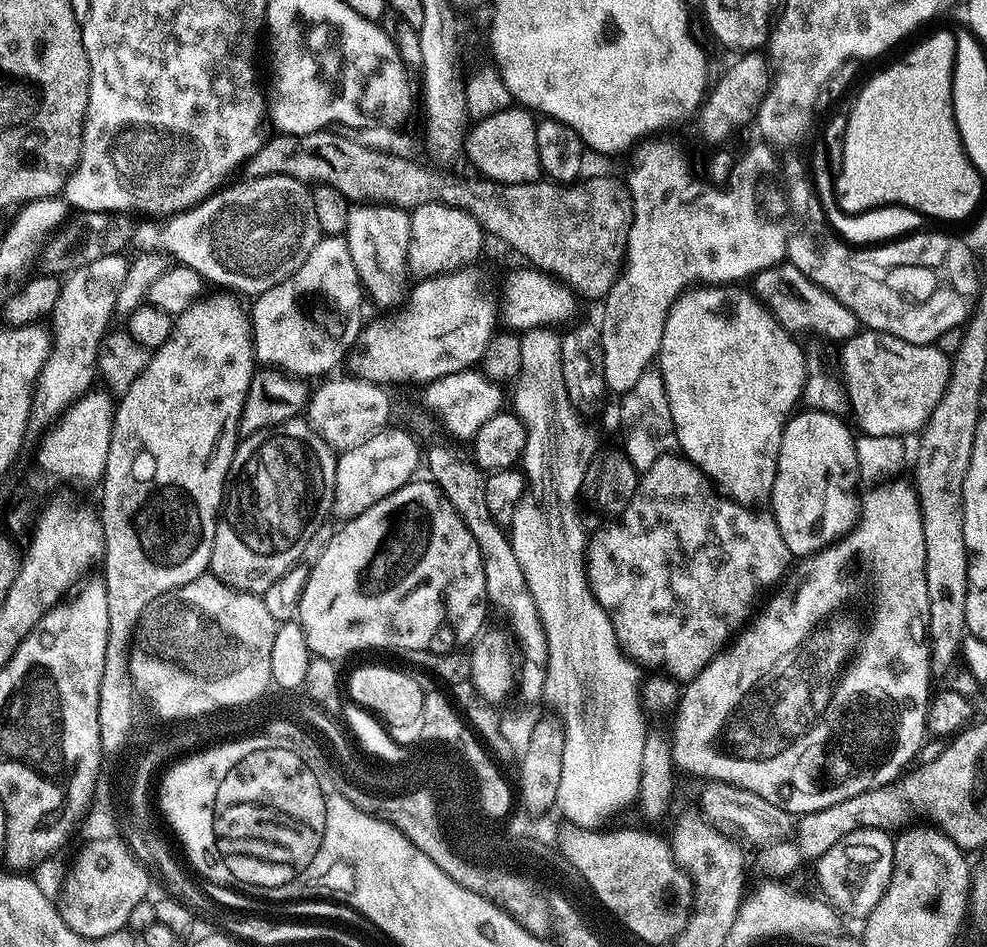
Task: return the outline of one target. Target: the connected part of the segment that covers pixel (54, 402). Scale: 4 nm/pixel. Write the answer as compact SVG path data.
M109 254L106 258L97 258L86 266L74 269L67 273L63 279L58 294L58 302L50 317L52 349L46 360L46 366L42 368L42 374L36 383L34 400L37 405L45 404L48 408L60 410L72 404L77 397L83 396L93 387L92 379L95 381L98 376L96 358L100 355L102 339L109 331L108 322L114 318L116 303L118 302L118 290L122 290L122 282L126 282L129 263L130 260L127 255Z

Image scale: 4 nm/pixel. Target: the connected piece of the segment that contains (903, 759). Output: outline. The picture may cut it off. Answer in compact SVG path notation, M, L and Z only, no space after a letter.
M892 478L885 479L883 482L885 482L885 484L880 484L877 488L870 489L865 496L862 496L862 503L858 508L856 523L853 524L846 535L841 536L836 543L828 545L828 547L822 549L821 552L813 552L811 556L803 557L803 559L787 573L786 579L779 589L779 592L781 591L780 596L774 597L768 605L763 605L763 607L759 609L760 613L764 616L764 620L759 620L758 627L756 627L749 636L743 636L740 640L740 644L733 646L732 652L726 654L719 652L715 659L705 666L702 670L702 674L698 674L693 680L687 681L687 683L683 685L680 699L674 709L676 722L674 726L672 725L670 730L672 738L672 763L675 764L677 769L681 771L683 769L694 776L705 776L703 779L708 782L733 784L739 788L745 788L754 794L758 794L758 798L766 798L766 802L770 802L782 810L793 813L797 817L802 817L808 812L826 810L826 806L834 806L834 802L846 802L846 798L854 798L854 794L862 794L866 790L881 788L882 786L899 780L905 769L917 759L920 748L926 743L926 733L928 732L928 706L930 703L930 693L928 694L928 676L930 677L930 641L928 639L926 574L924 573L924 523L920 520L920 499L916 496L915 487L910 486L909 481L907 484L904 480L892 481Z

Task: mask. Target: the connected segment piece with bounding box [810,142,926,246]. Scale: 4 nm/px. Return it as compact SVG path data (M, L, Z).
M816 142L812 148L812 164L810 160L810 179L814 189L815 199L820 200L820 208L824 211L823 219L849 245L871 246L877 242L894 241L899 237L906 237L912 233L921 231L925 227L925 217L920 213L903 208L901 204L886 204L882 208L871 208L869 212L843 212L836 201L836 185L834 183L833 169L828 166L826 158L826 146L822 142Z

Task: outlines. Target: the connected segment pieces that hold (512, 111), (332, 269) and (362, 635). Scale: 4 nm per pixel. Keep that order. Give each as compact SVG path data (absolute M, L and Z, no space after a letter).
M513 104L497 114L477 119L465 135L464 154L485 179L501 184L529 184L542 174L537 146L537 117L531 109Z
M325 235L320 239L309 258L284 282L266 290L251 301L250 323L254 356L262 365L292 376L318 376L335 373L344 355L353 351L362 331L364 312L360 307L366 304L366 293L360 286L358 270L354 270L354 258L350 258L350 246L343 235Z
M420 479L409 480L398 490L386 494L386 498L374 502L374 506L370 506L364 513L358 514L352 520L343 521L339 525L341 528L337 527L328 539L328 545L324 547L312 568L310 578L306 582L306 590L302 590L302 602L298 617L313 656L339 661L341 659L340 651L344 648L343 642L340 641L340 635L343 632L348 635L348 648L352 652L360 652L363 648L405 648L405 653L411 654L414 651L431 649L434 644L432 639L439 634L440 627L444 627L460 643L457 644L460 646L471 645L477 639L475 636L483 630L484 619L490 616L490 605L486 594L486 574L482 570L482 554L478 550L478 542L474 542L474 534L470 534L470 530L466 530L466 522L462 522L462 518L458 518L458 510L454 510L454 506L450 506L450 502L442 494L442 490L433 484L431 479Z

